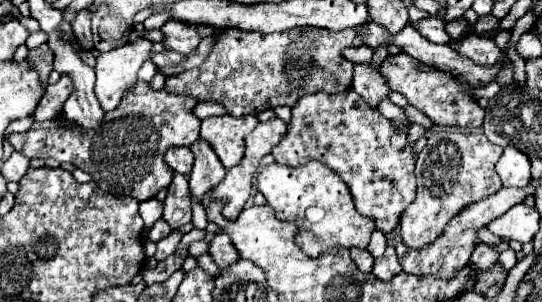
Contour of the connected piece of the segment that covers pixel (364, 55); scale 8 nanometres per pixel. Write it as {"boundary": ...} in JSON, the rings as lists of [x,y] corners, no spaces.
{"boundary":[[[363,46],[360,48],[346,48],[343,50],[343,56],[355,63],[370,63],[372,59],[372,49]]]}

